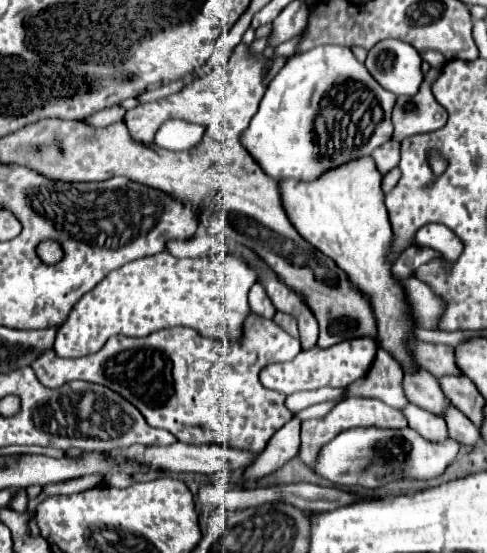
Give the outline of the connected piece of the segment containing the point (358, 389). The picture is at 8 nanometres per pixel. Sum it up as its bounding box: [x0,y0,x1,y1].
[347,347,409,409]

